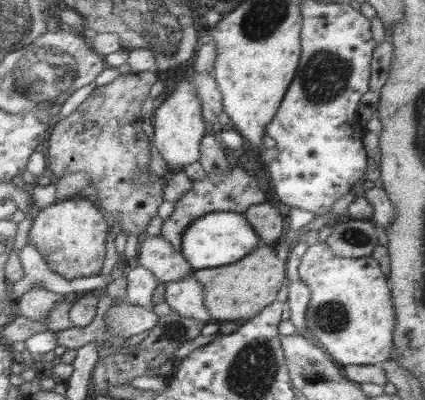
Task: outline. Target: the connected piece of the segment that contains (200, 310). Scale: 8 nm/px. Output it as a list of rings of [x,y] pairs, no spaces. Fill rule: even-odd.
[[[194,276],[165,283],[165,301],[182,317],[209,324],[211,315],[204,304],[204,285]]]

